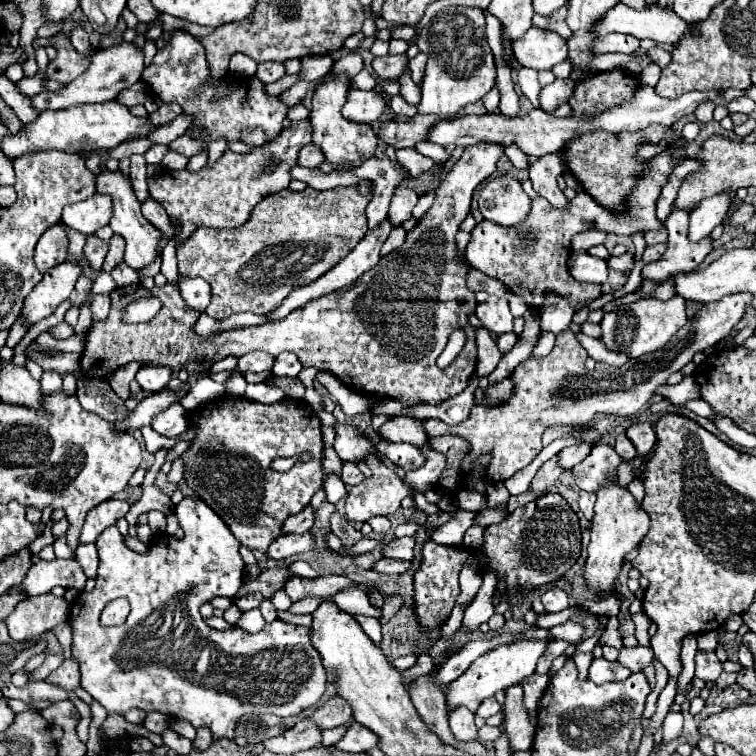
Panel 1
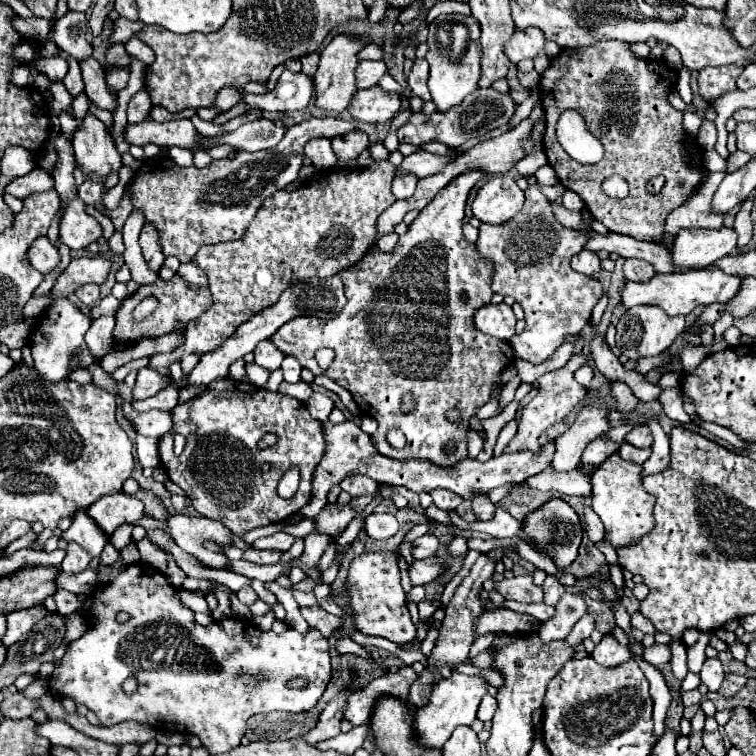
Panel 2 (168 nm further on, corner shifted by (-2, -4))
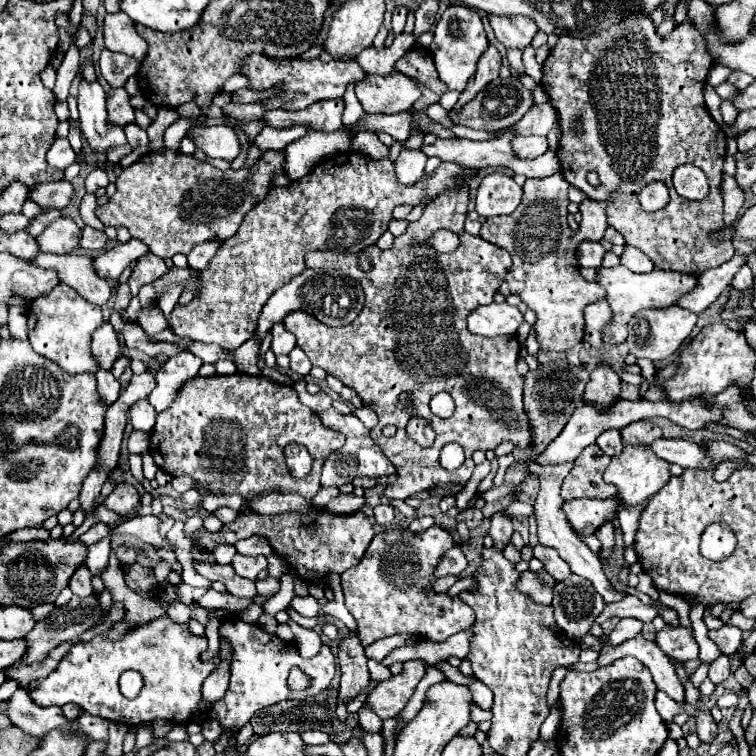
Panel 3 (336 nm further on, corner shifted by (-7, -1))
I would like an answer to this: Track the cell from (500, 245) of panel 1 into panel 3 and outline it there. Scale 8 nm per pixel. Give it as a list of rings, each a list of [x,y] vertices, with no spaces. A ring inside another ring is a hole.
[[[562,173],[544,177],[544,179],[526,179],[526,183],[522,185],[524,195],[522,195],[518,209],[510,215],[488,217],[482,223],[482,231],[480,231],[482,239],[486,239],[498,247],[504,247],[512,255],[514,263],[500,285],[500,293],[504,297],[518,295],[536,313],[538,321],[534,327],[538,331],[538,343],[542,349],[550,349],[550,351],[566,351],[566,349],[578,345],[584,335],[584,307],[598,299],[604,299],[604,289],[598,283],[590,283],[590,281],[582,279],[582,275],[578,271],[578,263],[574,263],[574,261],[576,261],[576,247],[580,241],[584,241],[584,239],[598,241],[604,237],[604,231],[608,229],[606,203],[586,199],[580,205],[580,213],[582,213],[580,229],[572,231],[568,227],[568,203],[570,203],[568,187],[570,187],[570,183],[564,179]]]

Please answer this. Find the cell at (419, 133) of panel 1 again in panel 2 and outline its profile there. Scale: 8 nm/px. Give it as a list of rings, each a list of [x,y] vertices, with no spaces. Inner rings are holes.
[[[493,88],[477,90],[475,94],[467,96],[461,106],[453,106],[447,112],[435,112],[435,114],[429,114],[429,116],[415,114],[397,132],[397,136],[399,136],[399,142],[409,142],[409,144],[415,144],[415,146],[423,146],[427,142],[443,142],[447,146],[459,148],[461,144],[465,144],[471,138],[483,136],[489,130],[505,126],[511,120],[513,112],[515,112],[515,104],[513,104],[513,100],[511,100],[509,94],[499,94]]]

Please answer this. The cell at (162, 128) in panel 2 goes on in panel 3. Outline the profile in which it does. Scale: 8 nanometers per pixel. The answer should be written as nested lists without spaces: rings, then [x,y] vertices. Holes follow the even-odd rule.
[[[226,125],[196,127],[196,129],[190,129],[188,135],[194,137],[196,147],[200,147],[210,159],[234,161],[242,153],[238,135],[234,133],[234,129]]]

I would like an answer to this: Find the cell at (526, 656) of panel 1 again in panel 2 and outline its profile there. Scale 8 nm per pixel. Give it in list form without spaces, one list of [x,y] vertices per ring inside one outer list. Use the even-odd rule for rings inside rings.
[[[453,672],[451,676],[441,678],[433,688],[427,706],[415,710],[413,726],[419,742],[423,742],[425,746],[443,746],[459,724],[473,724],[473,720],[477,718],[479,702],[487,692],[487,688],[489,688],[489,682],[483,676],[467,676],[467,674]]]

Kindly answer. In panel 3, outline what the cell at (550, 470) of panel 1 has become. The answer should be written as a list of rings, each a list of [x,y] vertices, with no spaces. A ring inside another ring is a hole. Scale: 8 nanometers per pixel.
[[[602,363],[590,373],[590,381],[584,391],[586,403],[596,403],[596,407],[610,407],[620,393],[620,377],[608,365]]]

